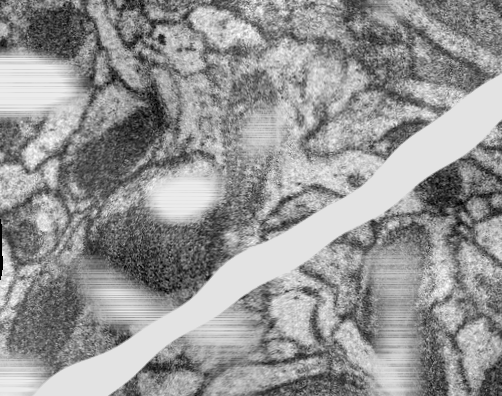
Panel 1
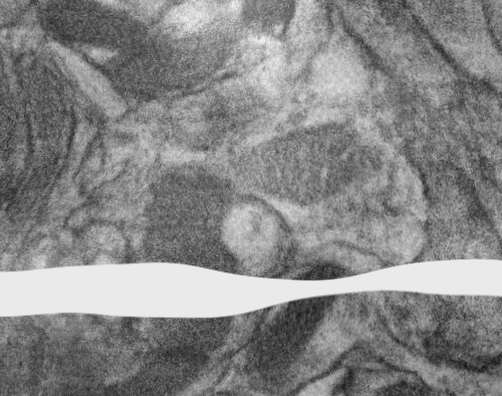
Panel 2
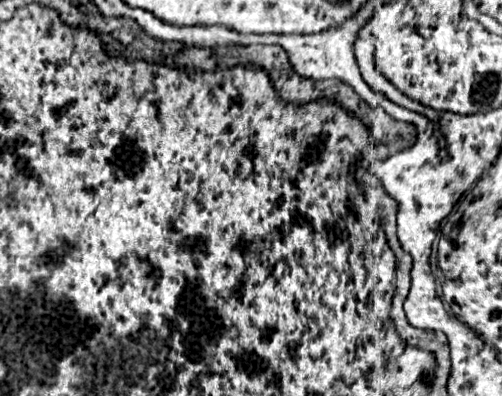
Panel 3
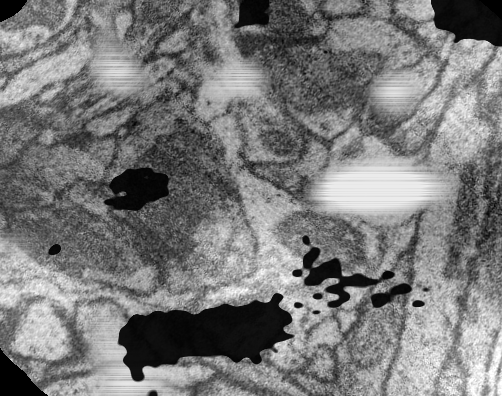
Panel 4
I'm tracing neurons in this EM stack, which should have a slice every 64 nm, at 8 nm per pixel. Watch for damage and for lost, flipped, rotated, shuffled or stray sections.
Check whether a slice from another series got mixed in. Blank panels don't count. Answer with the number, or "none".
3

